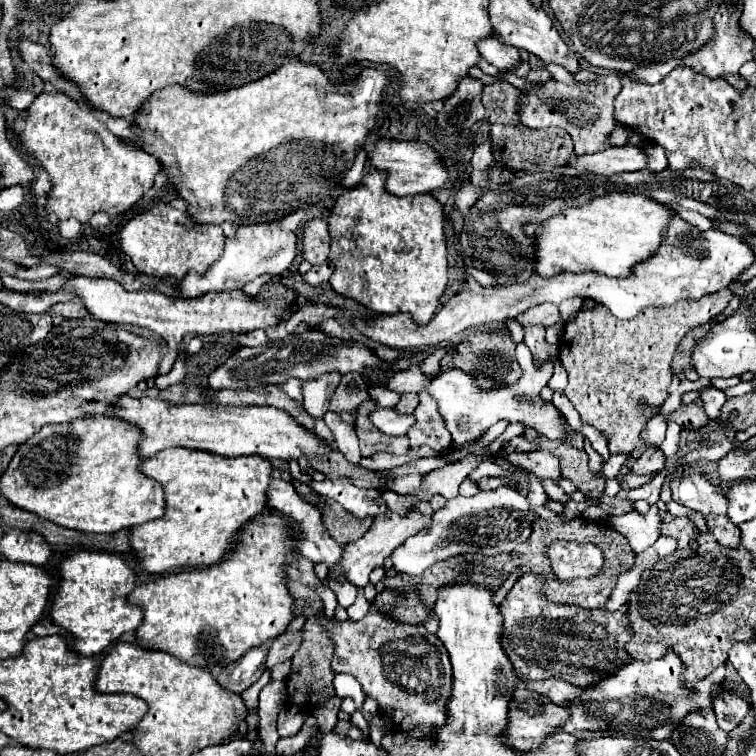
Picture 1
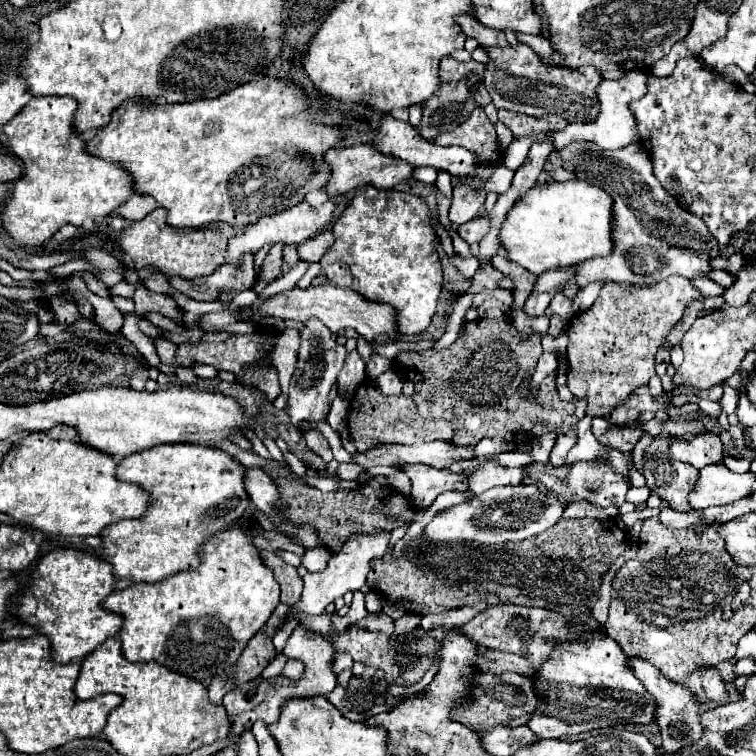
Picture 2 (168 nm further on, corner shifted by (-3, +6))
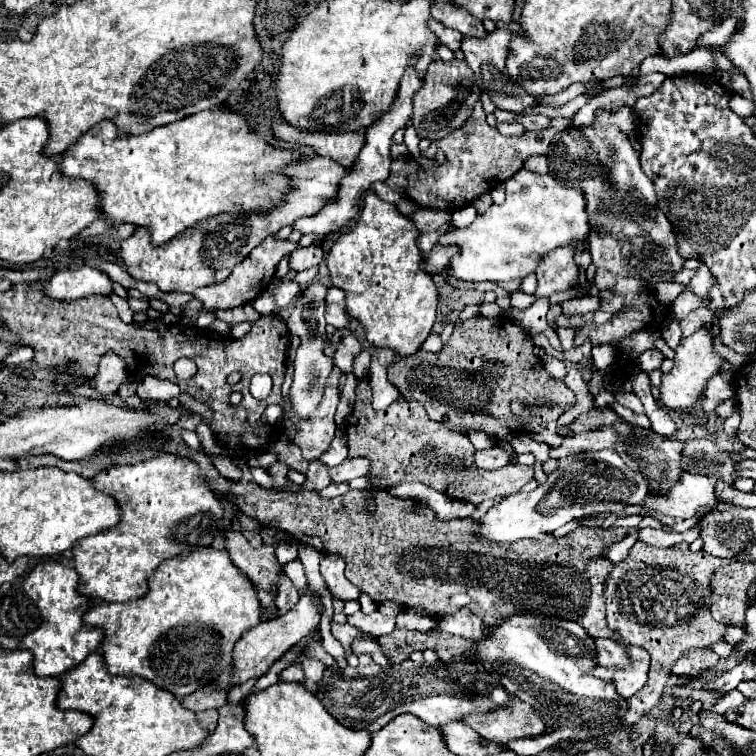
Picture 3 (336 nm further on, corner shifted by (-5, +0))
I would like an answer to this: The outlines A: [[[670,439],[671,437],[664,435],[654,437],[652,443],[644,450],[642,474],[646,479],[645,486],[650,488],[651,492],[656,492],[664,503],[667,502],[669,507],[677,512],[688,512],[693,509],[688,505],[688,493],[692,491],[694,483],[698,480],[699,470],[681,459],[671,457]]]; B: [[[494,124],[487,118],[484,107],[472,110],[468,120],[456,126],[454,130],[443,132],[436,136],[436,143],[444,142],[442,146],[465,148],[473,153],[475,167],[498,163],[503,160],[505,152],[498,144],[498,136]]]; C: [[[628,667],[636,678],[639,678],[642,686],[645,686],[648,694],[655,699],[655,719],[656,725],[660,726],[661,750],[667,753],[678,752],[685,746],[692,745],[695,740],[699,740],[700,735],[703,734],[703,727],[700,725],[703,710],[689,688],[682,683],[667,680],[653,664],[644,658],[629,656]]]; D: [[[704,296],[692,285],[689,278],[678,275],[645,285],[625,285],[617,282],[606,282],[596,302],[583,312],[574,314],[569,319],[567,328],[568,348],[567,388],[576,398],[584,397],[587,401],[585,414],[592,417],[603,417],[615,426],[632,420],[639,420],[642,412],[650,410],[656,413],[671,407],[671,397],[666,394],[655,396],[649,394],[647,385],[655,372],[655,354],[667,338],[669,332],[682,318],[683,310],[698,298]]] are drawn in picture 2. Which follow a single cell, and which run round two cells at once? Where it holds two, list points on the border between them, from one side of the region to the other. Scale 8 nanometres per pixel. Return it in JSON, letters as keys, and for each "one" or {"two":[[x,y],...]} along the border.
{"A":"one","B":"one","C":"one","D":{"two":[[646,387],[638,386],[603,417]]}}

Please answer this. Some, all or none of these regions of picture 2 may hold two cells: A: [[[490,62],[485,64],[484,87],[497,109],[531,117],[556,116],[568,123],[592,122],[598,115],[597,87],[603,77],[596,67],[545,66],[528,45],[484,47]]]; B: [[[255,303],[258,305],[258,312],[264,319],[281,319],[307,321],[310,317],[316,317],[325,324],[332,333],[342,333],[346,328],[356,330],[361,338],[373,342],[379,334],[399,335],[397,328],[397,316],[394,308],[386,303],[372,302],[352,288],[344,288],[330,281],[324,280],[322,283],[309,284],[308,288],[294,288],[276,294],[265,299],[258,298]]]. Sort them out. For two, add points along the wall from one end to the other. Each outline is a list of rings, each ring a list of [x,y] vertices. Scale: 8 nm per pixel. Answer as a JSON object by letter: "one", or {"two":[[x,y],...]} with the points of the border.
{"A":"one","B":"one"}

